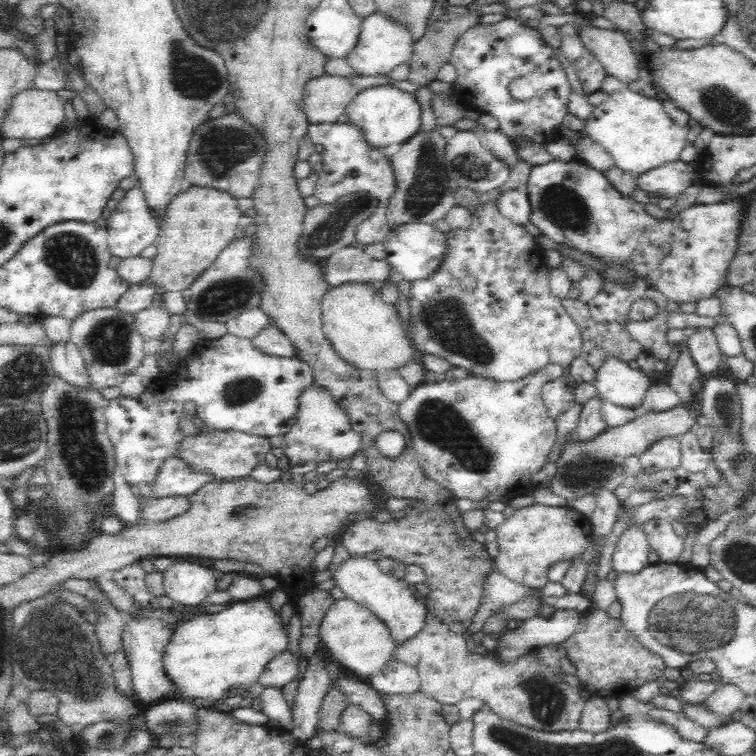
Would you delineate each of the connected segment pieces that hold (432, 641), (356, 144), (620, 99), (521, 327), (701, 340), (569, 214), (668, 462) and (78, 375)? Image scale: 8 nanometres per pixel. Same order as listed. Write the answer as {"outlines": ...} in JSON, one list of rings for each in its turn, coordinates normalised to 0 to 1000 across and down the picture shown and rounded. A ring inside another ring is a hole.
{"outlines":[[[[566,810],[560,833],[556,833],[548,844],[537,847],[532,854],[526,854],[521,862],[521,870],[553,885],[557,899],[554,913],[582,927],[582,931],[603,933],[615,923],[630,923],[638,926],[661,950],[679,952],[706,966],[741,968],[767,964],[767,950],[770,950],[770,942],[775,934],[775,925],[767,922],[767,911],[743,901],[741,890],[738,890],[742,889],[741,873],[750,870],[745,852],[717,854],[708,862],[698,862],[693,868],[688,868],[685,876],[664,878],[649,870],[649,866],[638,866],[619,860],[616,844],[611,839],[595,836],[586,823],[573,817]]],[[[409,163],[406,169],[407,183],[413,190],[426,190],[426,226],[421,229],[415,246],[415,259],[423,267],[443,266],[448,259],[468,254],[487,253],[499,265],[495,283],[487,286],[471,306],[470,317],[478,325],[504,317],[515,308],[512,290],[512,270],[515,259],[522,250],[522,235],[516,210],[503,197],[492,196],[478,183],[476,173],[463,163]]],[[[832,116],[804,123],[802,132],[783,142],[780,153],[774,159],[774,172],[802,197],[817,222],[841,233],[897,210],[909,188],[909,172],[889,159],[873,131],[854,128]]],[[[659,261],[646,265],[646,267],[634,266],[631,276],[623,282],[620,298],[614,302],[594,302],[589,307],[589,316],[589,335],[577,360],[574,360],[571,365],[561,366],[561,370],[548,370],[548,373],[544,373],[542,386],[540,386],[542,426],[545,426],[545,431],[542,431],[545,439],[544,451],[553,470],[556,470],[556,466],[574,468],[575,471],[587,474],[597,484],[606,484],[606,487],[619,489],[624,497],[635,497],[635,500],[646,500],[657,503],[659,505],[688,503],[693,500],[693,497],[713,491],[728,481],[739,483],[743,487],[742,496],[722,504],[716,513],[716,524],[718,525],[720,534],[724,537],[725,546],[729,548],[735,557],[743,546],[751,544],[762,534],[759,516],[762,516],[765,505],[757,499],[754,484],[762,474],[767,472],[771,447],[769,446],[769,439],[761,429],[761,425],[742,402],[743,397],[735,394],[728,385],[726,368],[729,354],[721,349],[717,325],[709,319],[708,312],[698,310],[698,304],[696,304],[692,298],[680,296],[671,286],[661,282]]],[[[921,434],[910,444],[909,455],[927,497],[947,493],[956,487],[959,471],[951,463],[951,454],[942,434]]],[[[728,210],[720,217],[705,218],[694,247],[704,283],[701,294],[709,298],[716,310],[738,324],[779,333],[802,352],[823,352],[836,360],[841,370],[852,372],[873,386],[878,396],[890,401],[921,401],[929,394],[944,392],[950,381],[962,377],[963,349],[975,324],[975,307],[980,290],[980,261],[955,265],[944,270],[913,271],[909,276],[881,279],[881,286],[862,286],[852,271],[841,267],[833,255],[823,255],[804,238],[799,226],[766,212],[743,214]]],[[[880,577],[858,587],[857,593],[844,602],[849,619],[861,623],[899,615],[899,581],[901,577]]],[[[79,450],[79,452],[70,452],[63,463],[74,496],[106,512],[120,508],[116,495],[112,492],[110,472],[101,455]]]]}

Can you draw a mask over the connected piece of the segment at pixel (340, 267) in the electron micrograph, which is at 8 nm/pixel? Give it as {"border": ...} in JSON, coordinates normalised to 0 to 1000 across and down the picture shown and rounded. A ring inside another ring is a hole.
{"border":[[[454,325],[427,344],[434,377],[447,380],[459,374],[503,378],[516,364],[512,344],[495,344],[479,328]]]}

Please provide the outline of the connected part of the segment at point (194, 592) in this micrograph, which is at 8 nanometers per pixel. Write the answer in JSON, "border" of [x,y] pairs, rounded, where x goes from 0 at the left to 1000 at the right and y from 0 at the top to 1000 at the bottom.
{"border":[[[231,741],[220,754],[214,757],[218,787],[230,796],[230,802],[261,800],[275,791],[278,783],[286,779],[286,754],[280,749],[270,749],[265,743],[251,743],[251,741]]]}

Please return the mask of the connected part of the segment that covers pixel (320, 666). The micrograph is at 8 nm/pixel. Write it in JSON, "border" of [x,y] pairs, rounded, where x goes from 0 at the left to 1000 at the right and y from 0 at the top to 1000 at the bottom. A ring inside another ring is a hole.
{"border":[[[421,857],[414,868],[407,870],[407,881],[386,929],[386,952],[384,970],[394,981],[407,981],[419,974],[421,939],[435,913],[435,897],[429,873],[434,872]]]}

